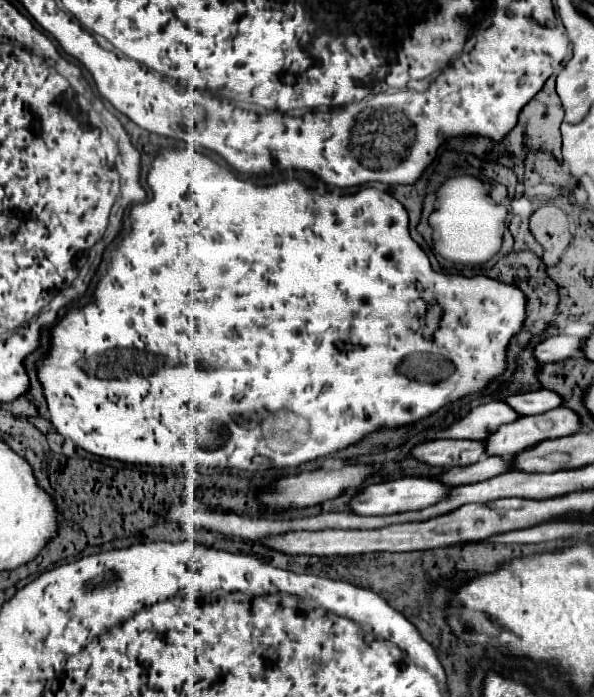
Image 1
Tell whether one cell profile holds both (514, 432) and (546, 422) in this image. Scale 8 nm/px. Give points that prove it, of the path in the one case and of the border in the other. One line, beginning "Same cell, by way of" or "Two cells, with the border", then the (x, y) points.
Same cell, by way of (540, 434)

